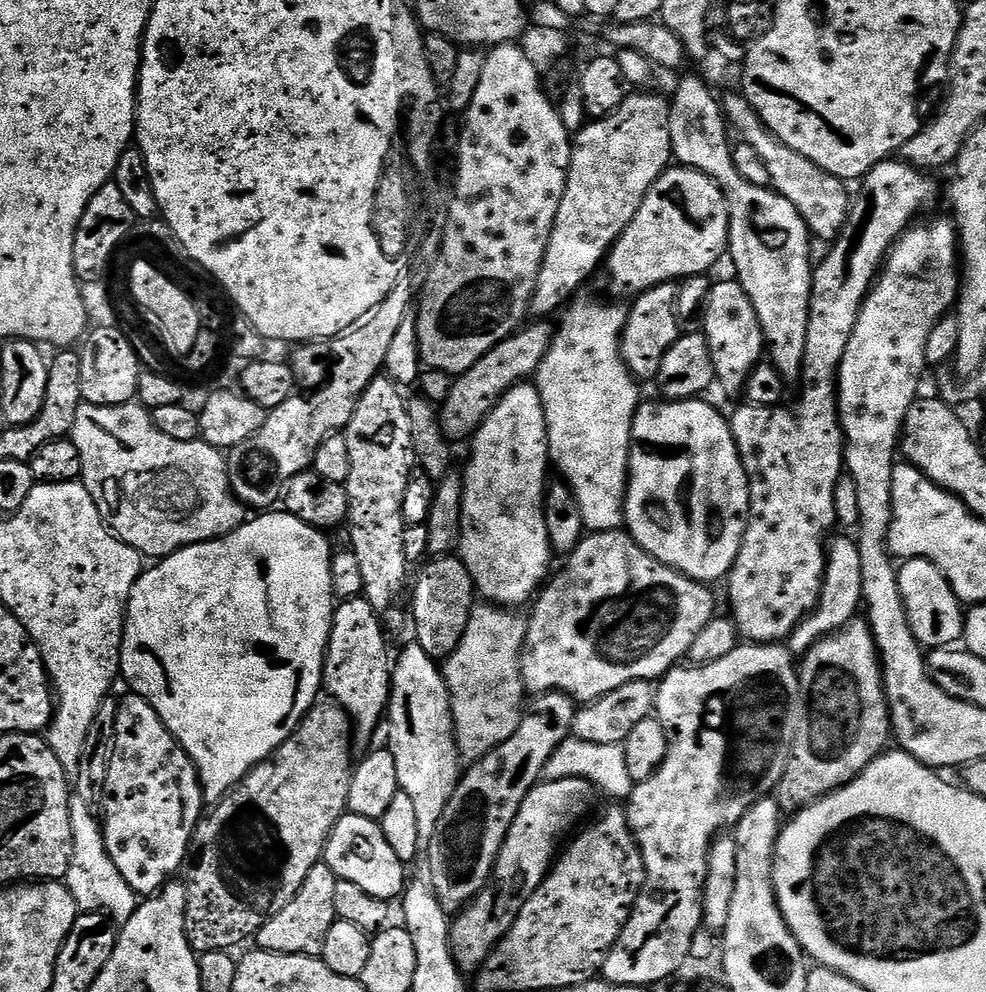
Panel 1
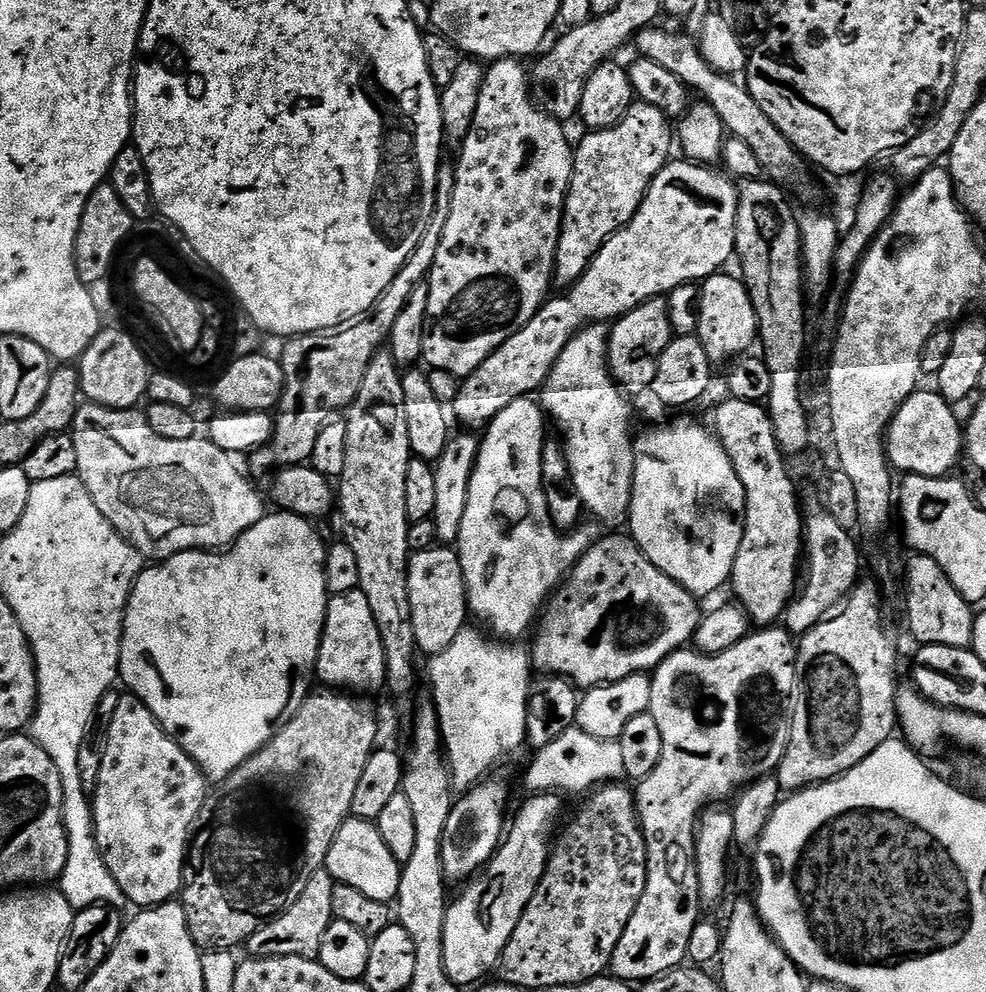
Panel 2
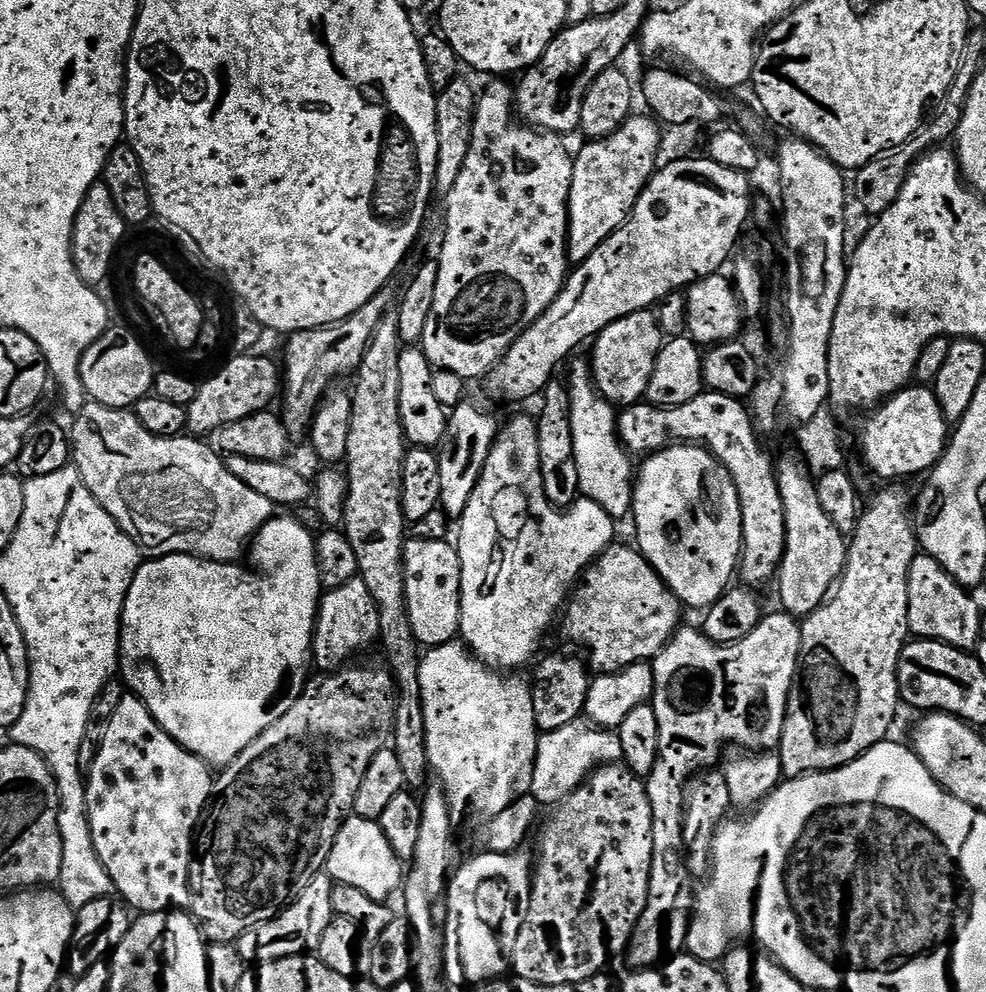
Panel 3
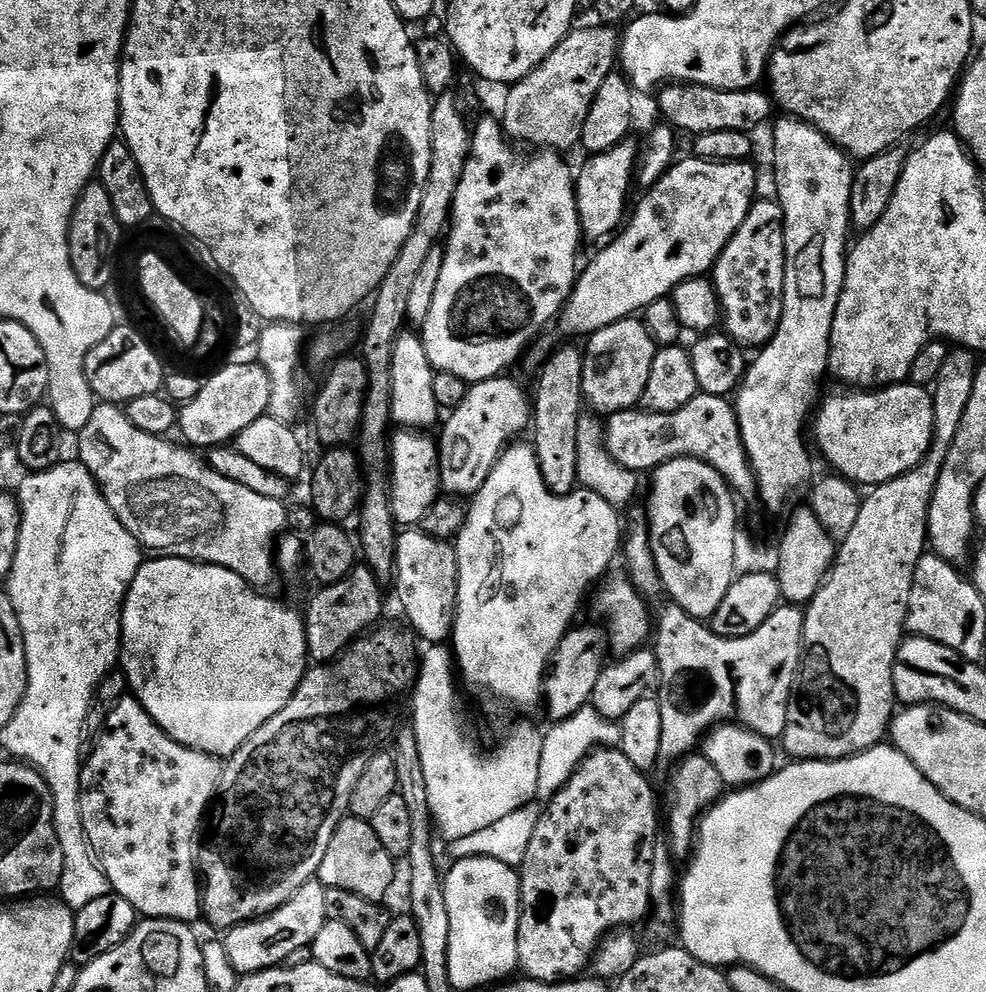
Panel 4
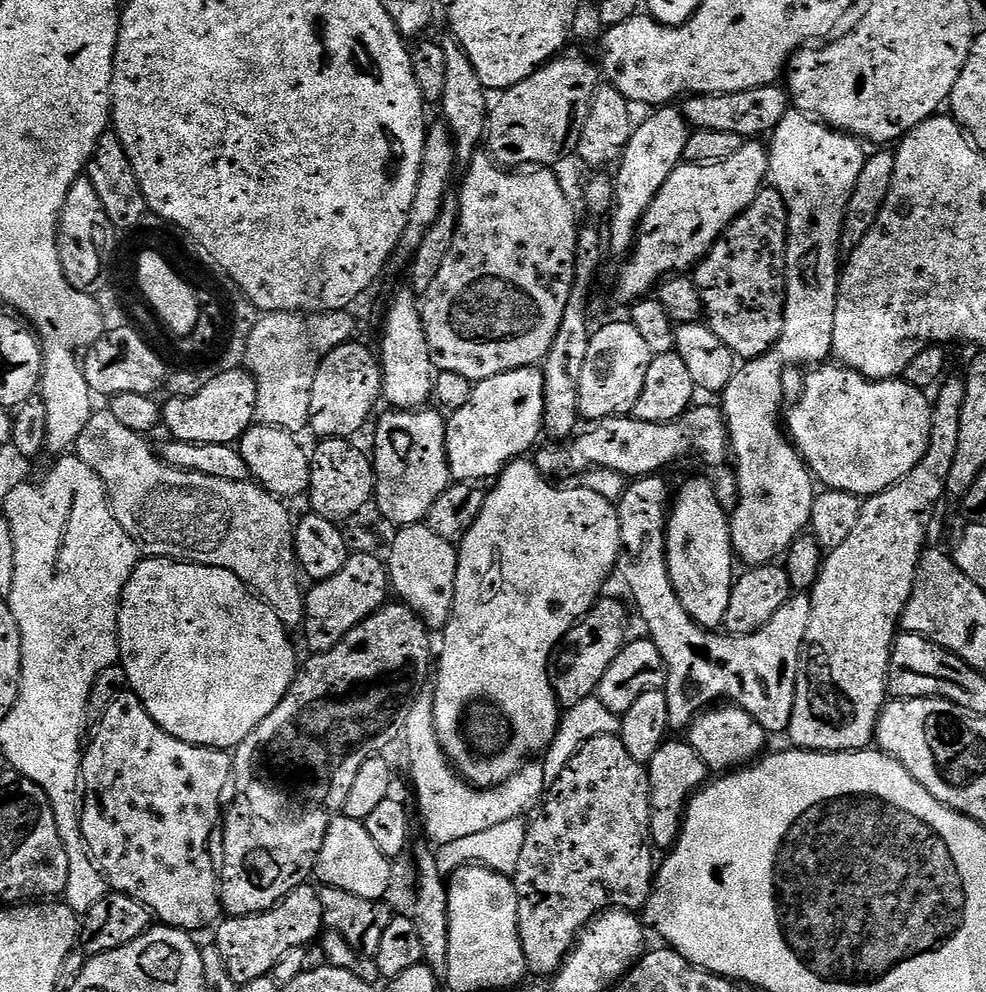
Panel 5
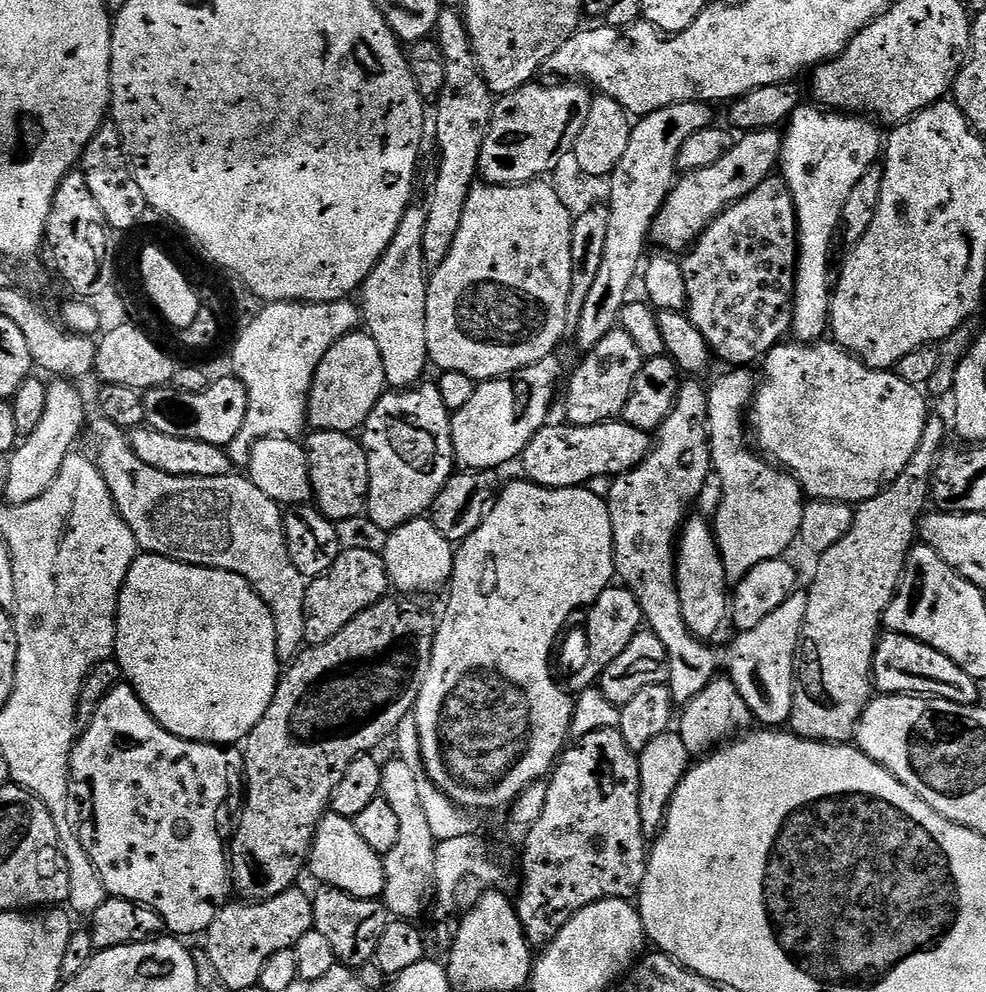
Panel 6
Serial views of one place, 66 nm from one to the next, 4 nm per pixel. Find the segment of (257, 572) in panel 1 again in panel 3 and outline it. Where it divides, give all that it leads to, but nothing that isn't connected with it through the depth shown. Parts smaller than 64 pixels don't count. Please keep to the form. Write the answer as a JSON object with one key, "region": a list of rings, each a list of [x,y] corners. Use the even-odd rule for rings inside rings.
{"region":[[[273,518],[267,520],[256,533],[250,544],[250,556],[251,552],[256,572],[247,572],[246,569],[239,568],[241,565],[236,562],[219,564],[217,560],[202,560],[198,556],[157,556],[145,559],[134,574],[132,585],[126,594],[124,613],[120,619],[118,672],[127,691],[144,701],[144,705],[150,710],[150,714],[156,719],[162,731],[170,734],[170,738],[177,740],[187,752],[193,752],[198,759],[216,770],[234,762],[234,758],[238,758],[238,754],[242,754],[242,750],[246,750],[246,746],[250,746],[250,742],[254,742],[258,734],[274,726],[274,722],[278,722],[278,718],[282,718],[282,714],[286,714],[286,710],[294,706],[294,702],[302,694],[304,685],[310,679],[308,664],[310,668],[312,635],[316,633],[316,614],[320,611],[322,595],[313,533],[308,533],[296,520]]]}

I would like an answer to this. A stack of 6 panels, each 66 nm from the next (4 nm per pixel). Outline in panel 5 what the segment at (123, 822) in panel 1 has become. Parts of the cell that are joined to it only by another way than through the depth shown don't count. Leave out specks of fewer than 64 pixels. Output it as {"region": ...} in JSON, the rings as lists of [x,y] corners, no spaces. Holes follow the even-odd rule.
{"region":[[[130,690],[117,692],[116,697],[105,710],[95,725],[96,733],[87,741],[80,757],[80,782],[82,785],[82,807],[80,810],[80,825],[82,834],[86,838],[86,846],[90,846],[90,854],[102,874],[108,880],[108,887],[113,892],[121,892],[134,898],[144,908],[152,913],[161,925],[170,928],[180,928],[189,934],[196,934],[199,928],[215,925],[221,919],[222,909],[218,897],[218,864],[214,859],[214,852],[208,849],[212,840],[212,831],[217,831],[218,821],[222,816],[222,800],[220,795],[225,795],[230,784],[232,774],[232,756],[227,751],[219,748],[200,748],[196,744],[187,744],[159,728],[150,718],[150,714],[142,706],[142,702]]]}

